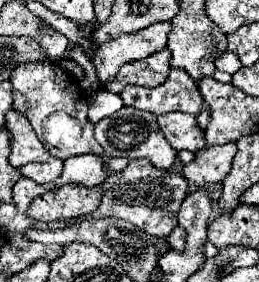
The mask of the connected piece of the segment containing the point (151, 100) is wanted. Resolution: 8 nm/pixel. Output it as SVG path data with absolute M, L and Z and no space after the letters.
M171 70L169 78L155 88L127 85L120 97L124 105L147 110L155 116L175 110L199 114L203 108L203 98L197 90L197 84L191 80L191 76L187 76L187 72L181 70Z

